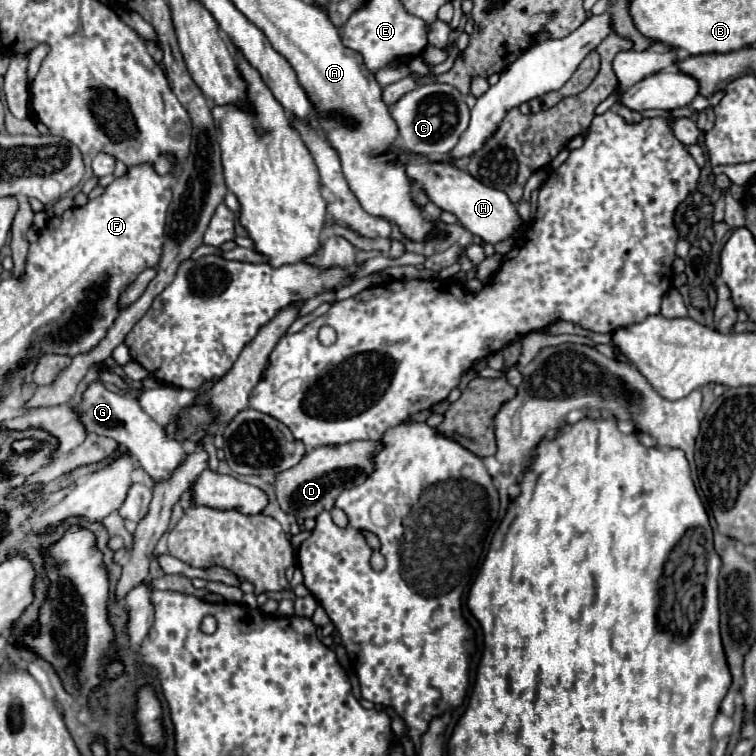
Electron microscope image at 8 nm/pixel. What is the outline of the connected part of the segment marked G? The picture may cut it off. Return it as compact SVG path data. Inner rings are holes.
M93 380L85 392L83 400L73 406L75 414L79 416L79 422L83 424L87 434L99 434L107 438L115 438L119 444L123 444L135 458L139 458L141 468L157 482L167 478L181 462L183 462L183 452L187 448L167 436L167 432L139 406L137 398L117 394L105 388L101 380Z

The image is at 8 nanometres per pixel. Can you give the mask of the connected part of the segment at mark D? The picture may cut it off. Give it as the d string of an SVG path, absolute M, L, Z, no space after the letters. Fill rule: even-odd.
M357 440L357 442L319 446L319 448L307 450L307 454L301 458L299 464L295 464L285 472L275 474L273 488L281 510L301 520L315 518L325 508L331 510L335 498L345 488L361 484L367 478L367 472L371 472L371 456L377 450L379 450L379 442L371 442L371 440Z

